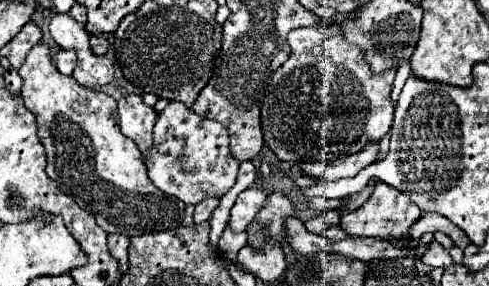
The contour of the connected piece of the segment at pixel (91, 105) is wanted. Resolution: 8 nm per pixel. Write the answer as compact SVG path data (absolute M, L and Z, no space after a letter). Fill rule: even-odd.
M46 43L30 49L18 75L24 79L22 101L36 115L38 137L48 159L48 177L88 211L106 233L134 237L174 229L182 223L186 205L156 189L148 179L140 159L142 151L118 129L118 109L110 95L84 89L72 77L62 75Z

